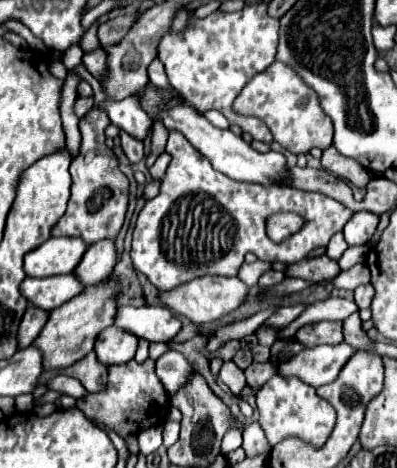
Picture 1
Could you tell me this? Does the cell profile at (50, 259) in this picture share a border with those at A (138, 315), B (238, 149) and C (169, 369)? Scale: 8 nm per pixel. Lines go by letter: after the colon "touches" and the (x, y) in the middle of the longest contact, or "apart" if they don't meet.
A: apart
B: apart
C: apart

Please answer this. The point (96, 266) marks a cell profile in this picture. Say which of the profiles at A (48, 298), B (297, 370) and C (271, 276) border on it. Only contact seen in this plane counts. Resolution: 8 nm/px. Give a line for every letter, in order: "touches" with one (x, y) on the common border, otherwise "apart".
A: touches (79, 279)
B: apart
C: apart

